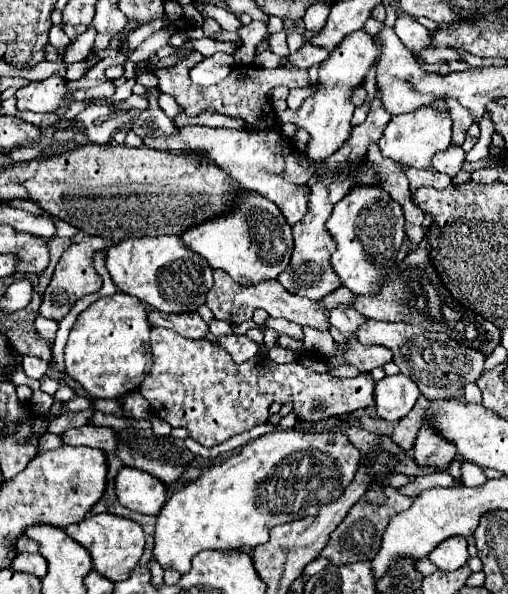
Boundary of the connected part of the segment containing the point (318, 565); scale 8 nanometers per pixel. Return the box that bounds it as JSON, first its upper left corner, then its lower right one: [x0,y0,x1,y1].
[303,556,329,576]

